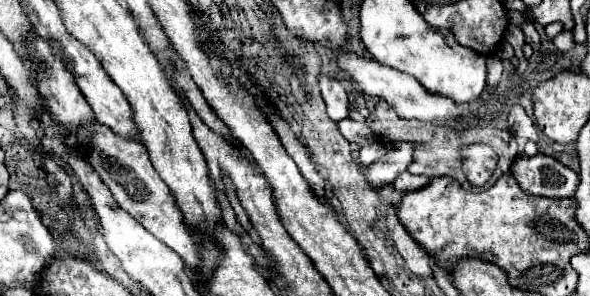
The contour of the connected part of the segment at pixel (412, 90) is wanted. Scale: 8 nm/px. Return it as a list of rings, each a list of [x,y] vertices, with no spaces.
[[[338,51],[338,67],[342,73],[348,75],[348,81],[354,83],[356,91],[360,91],[362,95],[368,95],[368,97],[384,99],[392,109],[398,111],[400,117],[452,123],[456,117],[462,115],[462,109],[456,103],[452,103],[450,99],[434,97],[432,93],[426,93],[426,89],[422,89],[422,85],[418,85],[418,81],[414,81],[414,77],[410,77],[402,71],[396,71],[388,65],[380,65],[376,59],[360,57],[354,51]]]

